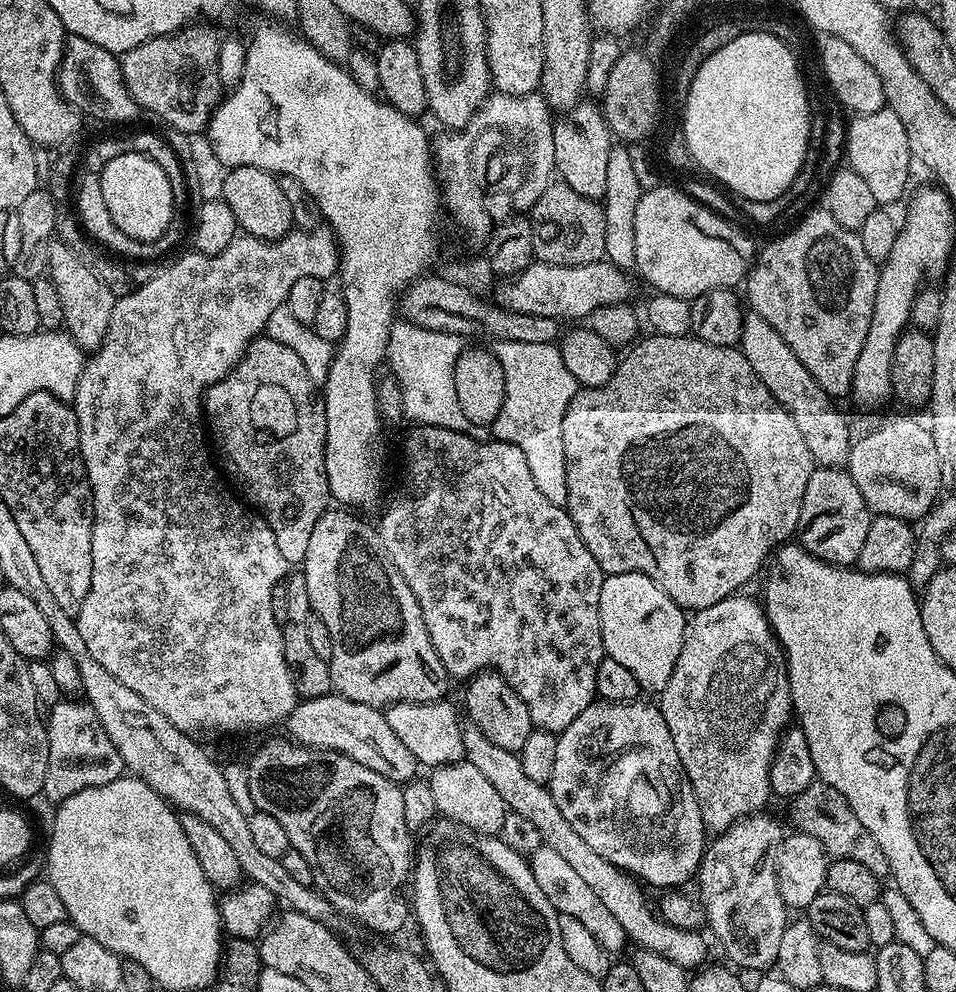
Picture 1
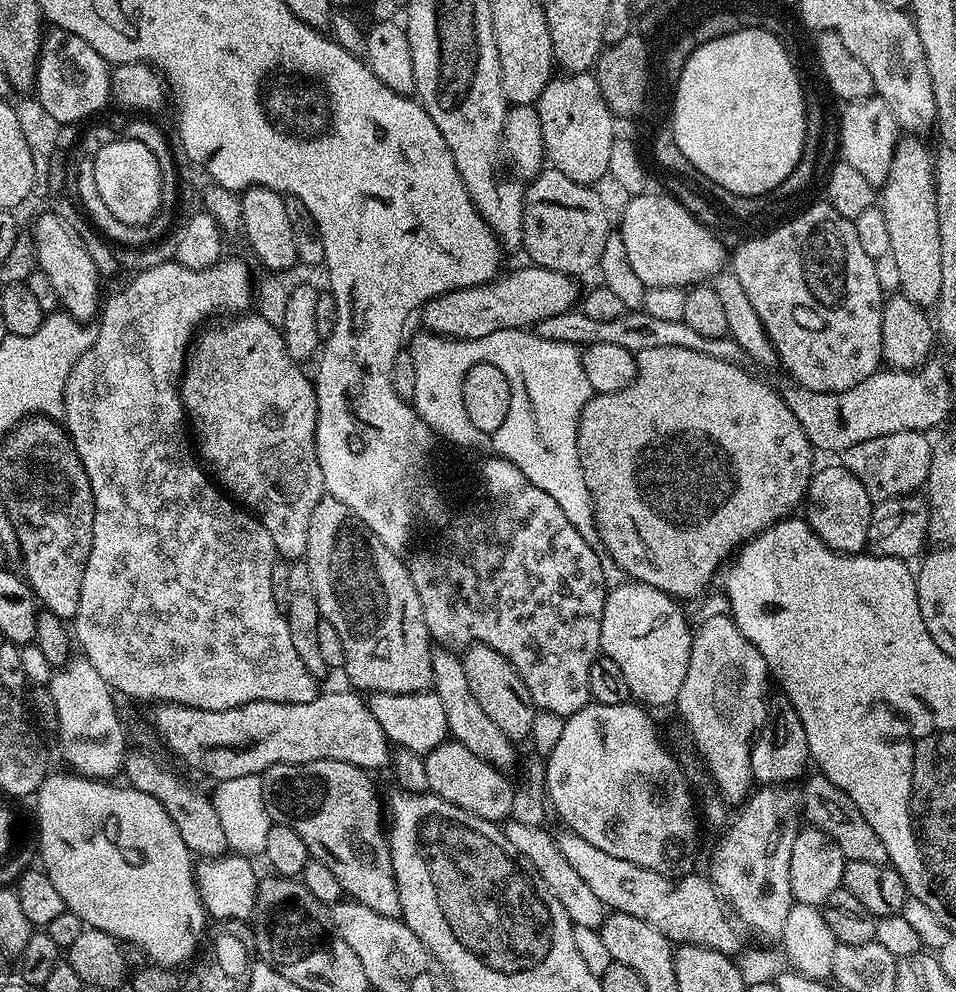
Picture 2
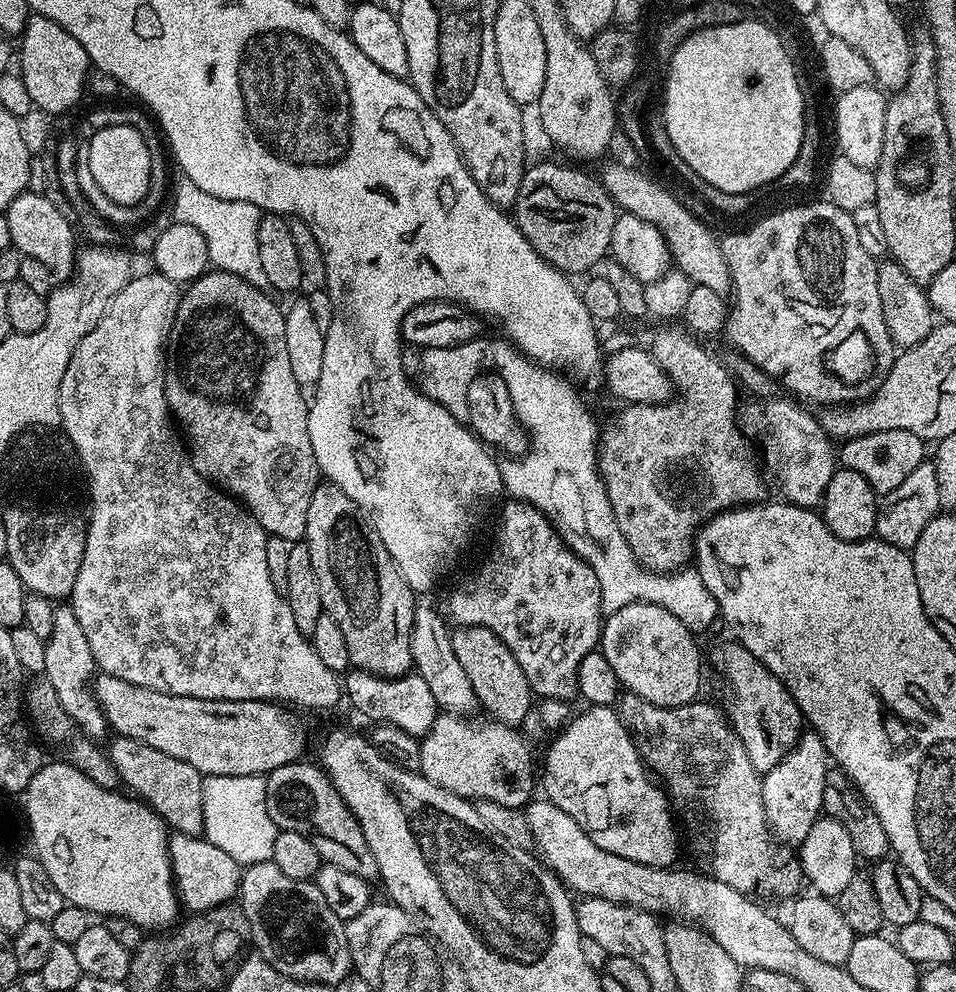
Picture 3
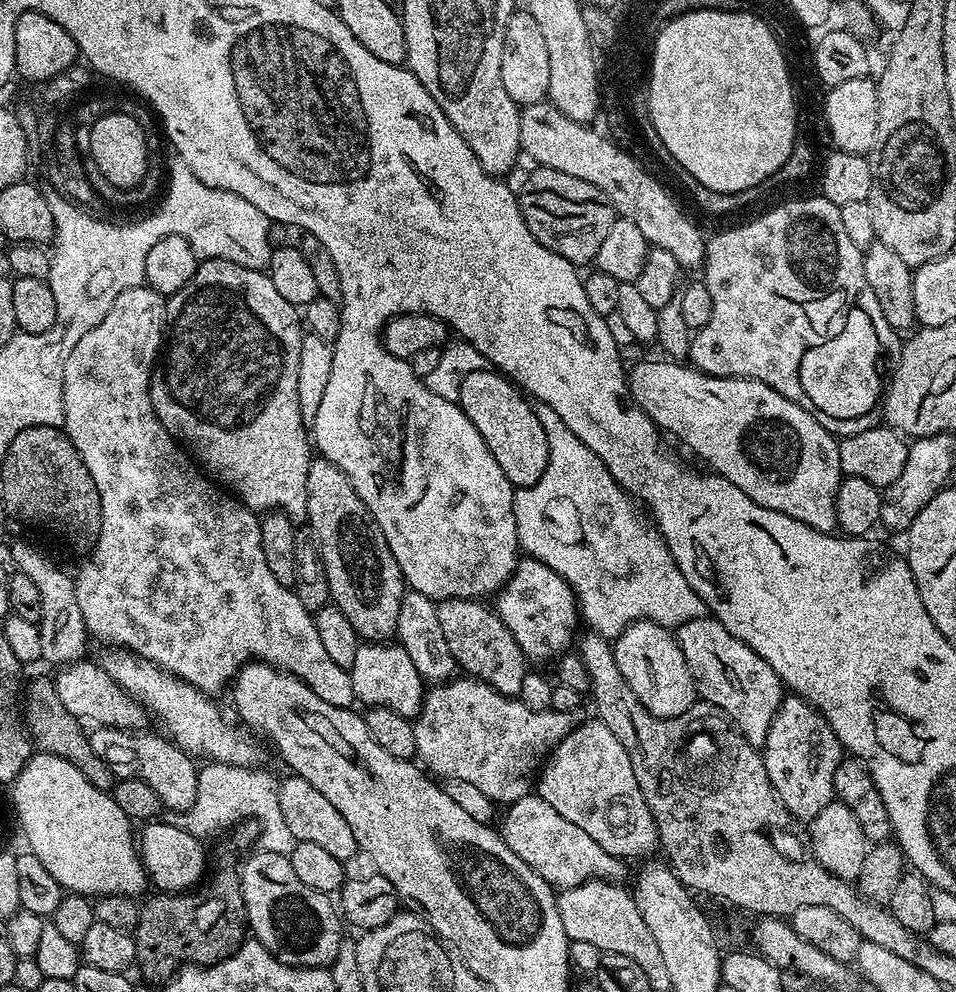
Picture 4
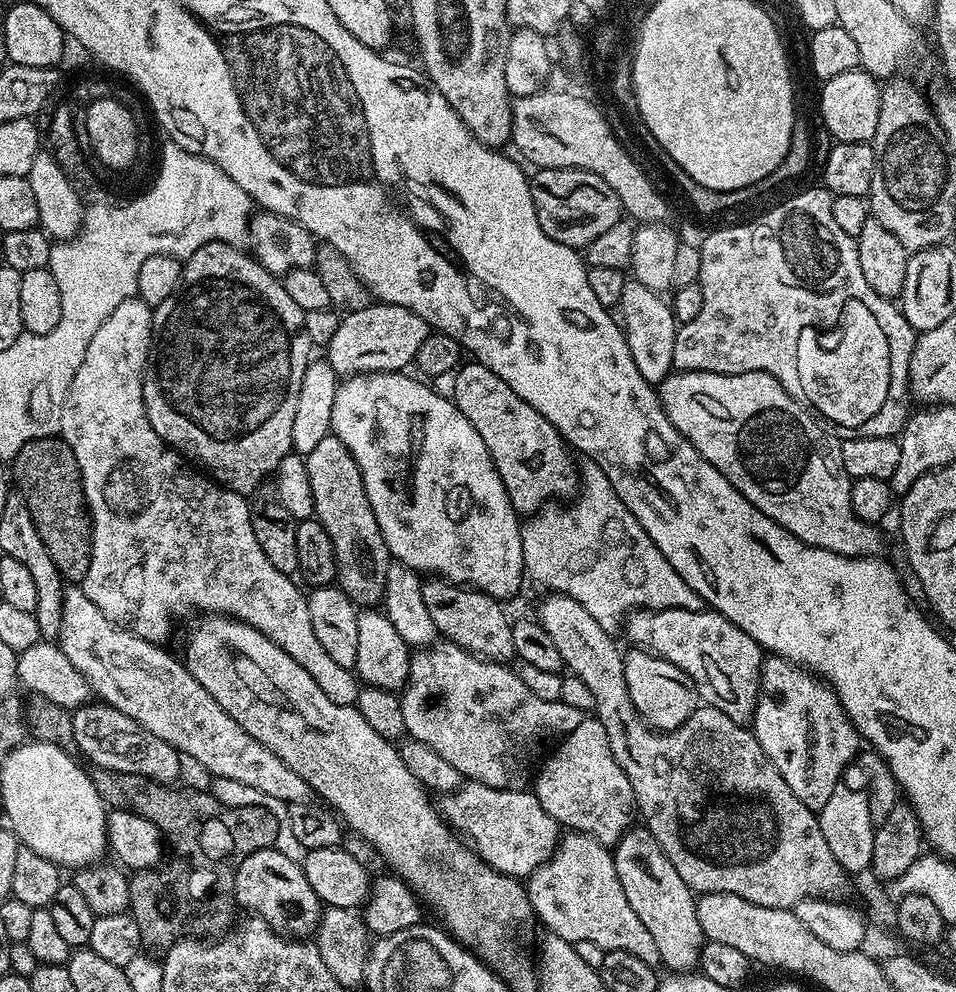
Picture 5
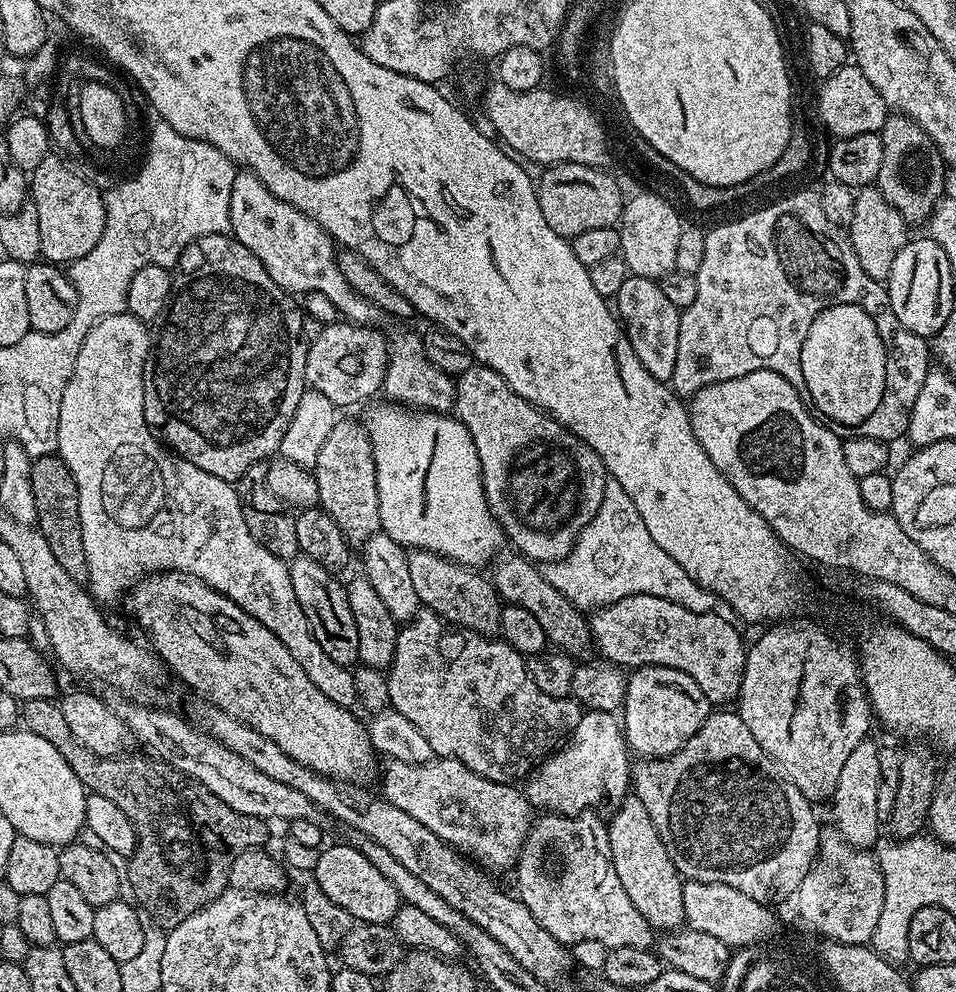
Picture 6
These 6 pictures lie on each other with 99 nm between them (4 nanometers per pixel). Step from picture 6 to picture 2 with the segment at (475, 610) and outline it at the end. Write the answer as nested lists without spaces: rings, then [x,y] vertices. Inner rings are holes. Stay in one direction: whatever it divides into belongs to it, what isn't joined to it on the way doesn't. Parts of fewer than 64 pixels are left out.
[[[471,644],[462,652],[462,670],[466,670],[466,679],[475,700],[482,706],[483,712],[498,725],[498,730],[506,734],[513,742],[523,741],[530,734],[530,722],[534,722],[536,703],[530,698],[530,690],[526,690],[526,682],[510,666],[498,650],[485,644]]]

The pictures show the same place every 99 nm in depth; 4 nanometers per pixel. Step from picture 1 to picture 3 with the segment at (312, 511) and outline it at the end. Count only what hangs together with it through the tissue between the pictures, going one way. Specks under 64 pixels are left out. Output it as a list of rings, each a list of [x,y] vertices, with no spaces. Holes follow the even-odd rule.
[[[209,270],[187,285],[183,289],[180,305],[170,329],[173,337],[180,337],[176,340],[176,361],[173,364],[171,361],[170,371],[164,381],[164,393],[168,411],[186,437],[186,447],[192,457],[192,465],[198,470],[198,474],[202,474],[211,484],[239,500],[269,536],[300,542],[307,537],[306,510],[310,510],[310,498],[314,498],[314,490],[317,484],[321,483],[322,477],[320,467],[316,465],[314,458],[314,446],[310,446],[310,426],[308,425],[310,404],[306,399],[305,389],[300,388],[298,382],[294,382],[294,370],[290,370],[290,353],[286,350],[285,309],[279,308],[267,295],[269,293],[265,289],[255,288],[250,282],[219,270]]]

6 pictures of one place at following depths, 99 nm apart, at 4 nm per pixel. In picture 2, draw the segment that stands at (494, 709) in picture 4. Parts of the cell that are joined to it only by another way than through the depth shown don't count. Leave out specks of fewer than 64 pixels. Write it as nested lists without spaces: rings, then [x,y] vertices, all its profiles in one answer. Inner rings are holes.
[[[455,742],[442,743],[434,751],[427,753],[424,761],[429,792],[446,798],[446,802],[454,802],[454,806],[462,806],[462,810],[483,820],[504,822],[511,817],[516,793],[514,784],[504,777],[507,775],[501,769],[478,758],[478,754],[470,754],[466,746]]]

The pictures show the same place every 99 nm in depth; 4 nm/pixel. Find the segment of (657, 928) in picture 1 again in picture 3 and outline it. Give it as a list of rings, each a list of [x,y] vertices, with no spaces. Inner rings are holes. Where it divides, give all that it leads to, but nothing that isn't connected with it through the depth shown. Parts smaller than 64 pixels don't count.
[[[424,602],[417,603],[414,626],[410,634],[412,667],[415,675],[422,677],[426,686],[430,686],[434,693],[434,702],[441,713],[471,717],[472,711],[477,711],[478,708],[474,686],[470,686],[470,677],[466,675],[466,670],[454,654],[449,621],[437,609],[436,612]]]

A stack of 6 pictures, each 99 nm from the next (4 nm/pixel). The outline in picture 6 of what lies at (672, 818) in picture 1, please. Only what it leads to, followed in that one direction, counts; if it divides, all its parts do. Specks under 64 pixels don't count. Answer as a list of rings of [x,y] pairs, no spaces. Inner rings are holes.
[[[585,711],[563,743],[528,773],[522,791],[533,809],[557,816],[600,810],[604,803],[615,806],[630,792],[628,756],[621,721],[611,712]]]

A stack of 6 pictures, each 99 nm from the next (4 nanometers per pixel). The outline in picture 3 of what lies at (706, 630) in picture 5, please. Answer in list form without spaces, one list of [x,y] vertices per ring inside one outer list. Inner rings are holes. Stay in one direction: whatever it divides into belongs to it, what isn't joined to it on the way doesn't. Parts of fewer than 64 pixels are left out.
[[[739,642],[732,644],[716,644],[712,648],[712,664],[724,675],[724,684],[728,687],[728,710],[732,729],[746,749],[746,758],[750,758],[750,766],[761,774],[769,772],[781,758],[789,752],[802,735],[802,717],[794,698],[786,690],[786,686],[750,650],[746,650]]]

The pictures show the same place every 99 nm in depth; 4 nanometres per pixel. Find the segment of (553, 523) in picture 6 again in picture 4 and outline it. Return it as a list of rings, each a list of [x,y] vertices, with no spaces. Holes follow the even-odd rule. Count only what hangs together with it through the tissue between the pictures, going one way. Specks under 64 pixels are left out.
[[[484,367],[466,373],[462,378],[458,403],[470,422],[477,427],[511,484],[516,488],[536,484],[542,476],[542,470],[546,470],[548,465],[546,430],[542,430],[542,422],[536,416],[533,405],[522,395],[521,389],[499,371]]]

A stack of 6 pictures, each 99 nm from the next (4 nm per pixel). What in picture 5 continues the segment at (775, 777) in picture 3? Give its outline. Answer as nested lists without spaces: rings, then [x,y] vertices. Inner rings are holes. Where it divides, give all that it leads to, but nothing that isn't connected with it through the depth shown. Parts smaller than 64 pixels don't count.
[[[769,655],[760,668],[760,697],[756,712],[752,715],[750,731],[758,746],[762,746],[766,758],[774,762],[778,774],[786,778],[786,786],[794,790],[798,802],[813,810],[826,806],[830,794],[834,794],[836,787],[845,779],[848,765],[856,759],[862,748],[862,737],[850,722],[846,710],[836,697],[836,691],[819,676],[813,676],[807,668],[800,668],[781,656]]]

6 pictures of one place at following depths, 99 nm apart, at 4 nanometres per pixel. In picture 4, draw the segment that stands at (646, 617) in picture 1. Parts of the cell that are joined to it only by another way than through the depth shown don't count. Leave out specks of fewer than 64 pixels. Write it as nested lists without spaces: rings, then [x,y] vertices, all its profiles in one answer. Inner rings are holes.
[[[635,620],[616,637],[612,649],[614,662],[618,662],[618,670],[622,670],[622,678],[626,678],[638,702],[642,702],[650,714],[674,718],[697,703],[698,693],[692,671],[682,654],[680,643],[669,629],[653,620]]]

